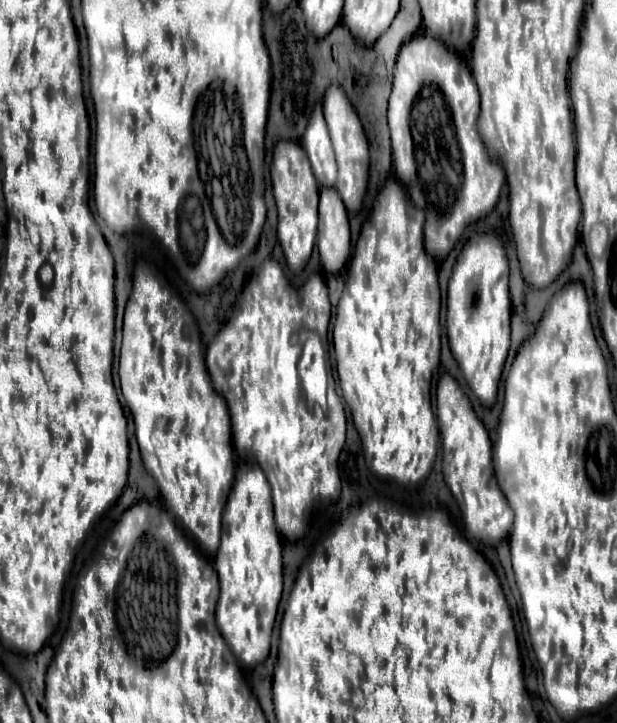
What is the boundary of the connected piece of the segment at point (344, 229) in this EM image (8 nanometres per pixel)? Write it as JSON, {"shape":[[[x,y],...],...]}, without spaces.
{"shape":[[[320,189],[318,207],[318,251],[322,267],[328,275],[336,275],[346,267],[350,257],[350,225],[346,207],[336,189]]]}

